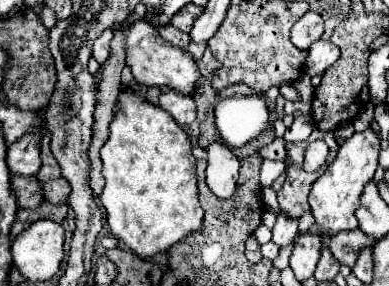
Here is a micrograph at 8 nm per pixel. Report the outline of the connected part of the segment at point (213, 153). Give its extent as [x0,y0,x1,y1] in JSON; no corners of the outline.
[207,143,239,199]

